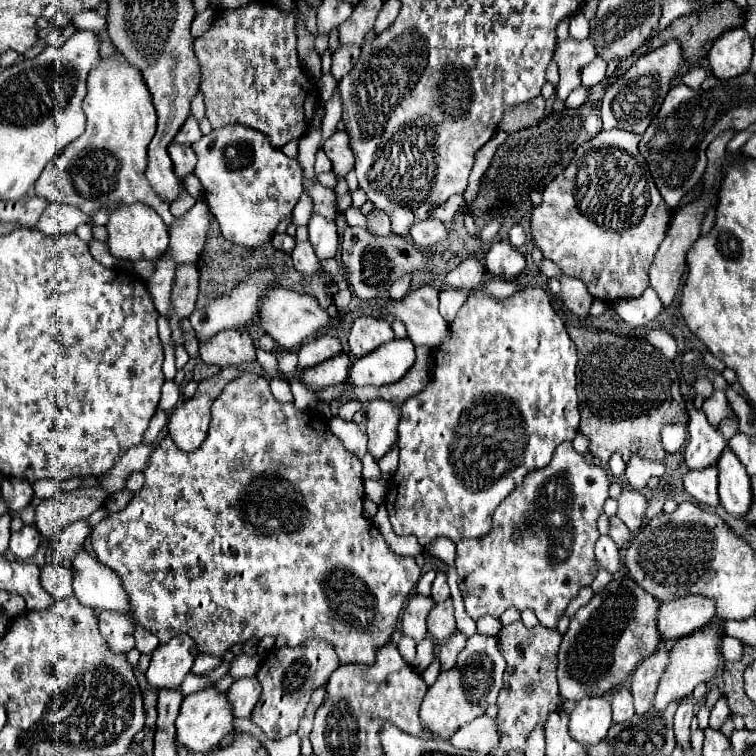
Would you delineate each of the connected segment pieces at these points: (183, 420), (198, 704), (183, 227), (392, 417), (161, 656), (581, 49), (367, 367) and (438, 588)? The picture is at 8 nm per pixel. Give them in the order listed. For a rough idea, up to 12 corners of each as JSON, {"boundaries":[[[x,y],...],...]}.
{"boundaries":[[[257,362],[223,368],[199,382],[173,410],[167,428],[177,448],[197,450],[207,438],[211,404],[243,372],[265,376]],[[215,686],[183,698],[177,744],[211,752],[231,734],[233,708]],[[199,196],[169,230],[165,254],[179,264],[203,254],[209,206]],[[373,398],[365,414],[369,454],[381,460],[397,442],[401,408]],[[189,634],[159,644],[147,682],[179,688],[199,654]],[[589,40],[559,42],[557,98],[581,86],[581,68],[595,58]],[[393,338],[353,364],[353,386],[401,380],[415,362],[409,338]],[[437,572],[431,598],[443,602],[449,598],[445,572]]]}

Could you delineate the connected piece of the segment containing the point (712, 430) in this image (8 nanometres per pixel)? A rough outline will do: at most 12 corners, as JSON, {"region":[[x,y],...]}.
{"region":[[686,380],[680,391],[689,420],[685,464],[689,470],[713,466],[727,446],[721,432],[695,410]]}

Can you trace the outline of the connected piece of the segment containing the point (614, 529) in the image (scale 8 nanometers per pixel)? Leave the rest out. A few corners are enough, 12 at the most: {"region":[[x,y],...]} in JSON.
{"region":[[611,518],[609,536],[619,550],[631,540],[629,528],[617,518]]}

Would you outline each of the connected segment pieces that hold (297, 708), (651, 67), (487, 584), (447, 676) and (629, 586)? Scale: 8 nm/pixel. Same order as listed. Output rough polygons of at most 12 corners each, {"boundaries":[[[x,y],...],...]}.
{"boundaries":[[[325,640],[271,648],[251,720],[297,732],[313,690],[341,662]],[[675,40],[639,60],[601,102],[603,130],[643,134],[683,62]],[[559,444],[457,542],[473,620],[545,628],[595,580],[607,472]],[[473,634],[419,712],[449,740],[495,704],[505,658]],[[615,578],[571,618],[563,700],[603,696],[659,650],[659,600]]]}

